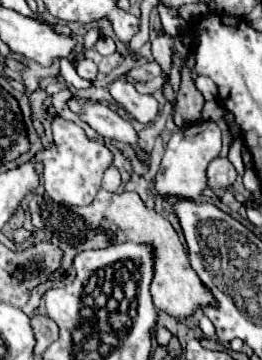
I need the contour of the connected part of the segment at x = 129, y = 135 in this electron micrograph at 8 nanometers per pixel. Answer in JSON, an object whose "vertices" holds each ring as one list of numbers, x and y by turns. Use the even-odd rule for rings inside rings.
{"vertices":[[71,97,67,101,67,105,81,121,85,121,101,137,117,139,117,141,123,141,123,143,129,143,129,145,137,143,137,133,131,127,131,123,121,119,107,105,103,105,99,101,85,99,85,97]]}

